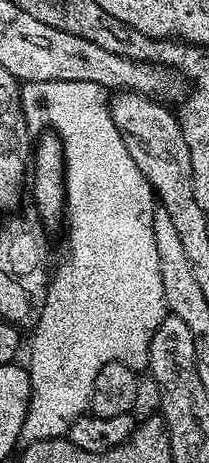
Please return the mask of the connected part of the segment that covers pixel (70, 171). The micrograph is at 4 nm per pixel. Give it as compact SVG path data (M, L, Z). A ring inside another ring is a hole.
M48 81L27 83L20 94L30 132L42 133L49 128L61 141L66 162L66 252L53 268L42 312L32 328L34 336L28 339L30 408L22 426L23 440L60 439L76 417L87 414L96 373L104 365L123 363L135 373L150 366L152 333L168 314L164 284L160 282L160 253L154 248L156 196L136 161L130 159L128 145L124 145L124 137L112 119L106 88L92 81Z

